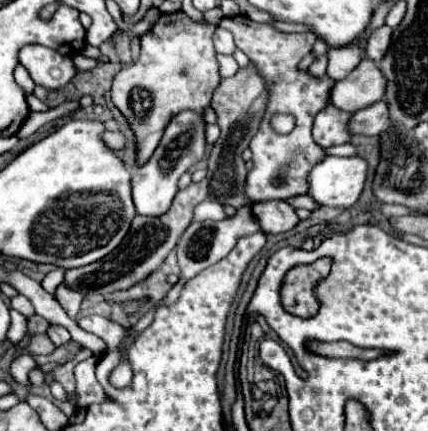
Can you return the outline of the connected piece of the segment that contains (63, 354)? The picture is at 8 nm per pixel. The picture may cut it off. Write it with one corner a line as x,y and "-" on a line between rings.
70,340
66,344
57,347
51,355
35,356
35,360
37,360
37,366
47,364
48,362
66,363
73,360
81,349
82,346
79,343

